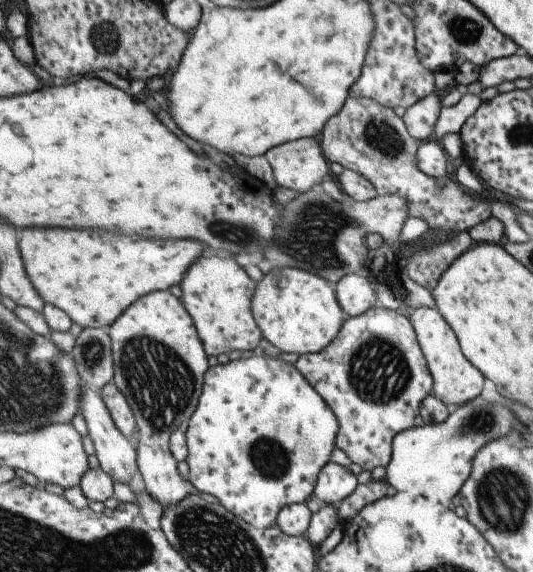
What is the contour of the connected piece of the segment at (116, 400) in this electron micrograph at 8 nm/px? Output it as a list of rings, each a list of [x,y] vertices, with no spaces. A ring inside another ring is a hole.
[[[106,384],[100,391],[100,396],[116,429],[124,436],[134,431],[135,419],[128,403],[120,390],[114,384]]]

